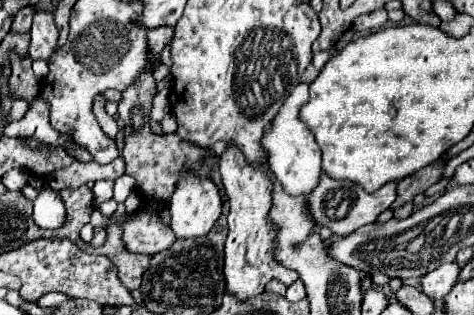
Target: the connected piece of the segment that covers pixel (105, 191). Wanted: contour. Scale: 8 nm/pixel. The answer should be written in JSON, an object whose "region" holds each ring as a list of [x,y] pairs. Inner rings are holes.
{"region":[[[110,180],[96,182],[94,188],[92,188],[92,194],[94,194],[94,204],[96,206],[100,206],[106,200],[110,200],[112,198],[112,182]]]}

